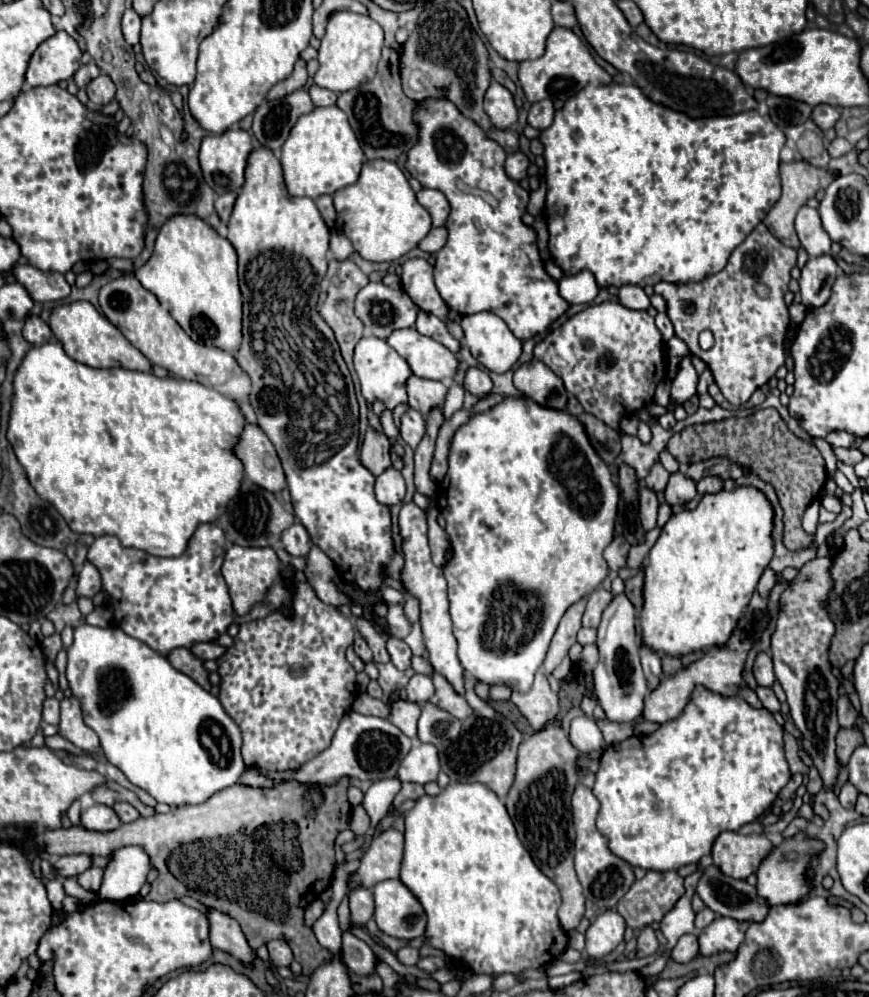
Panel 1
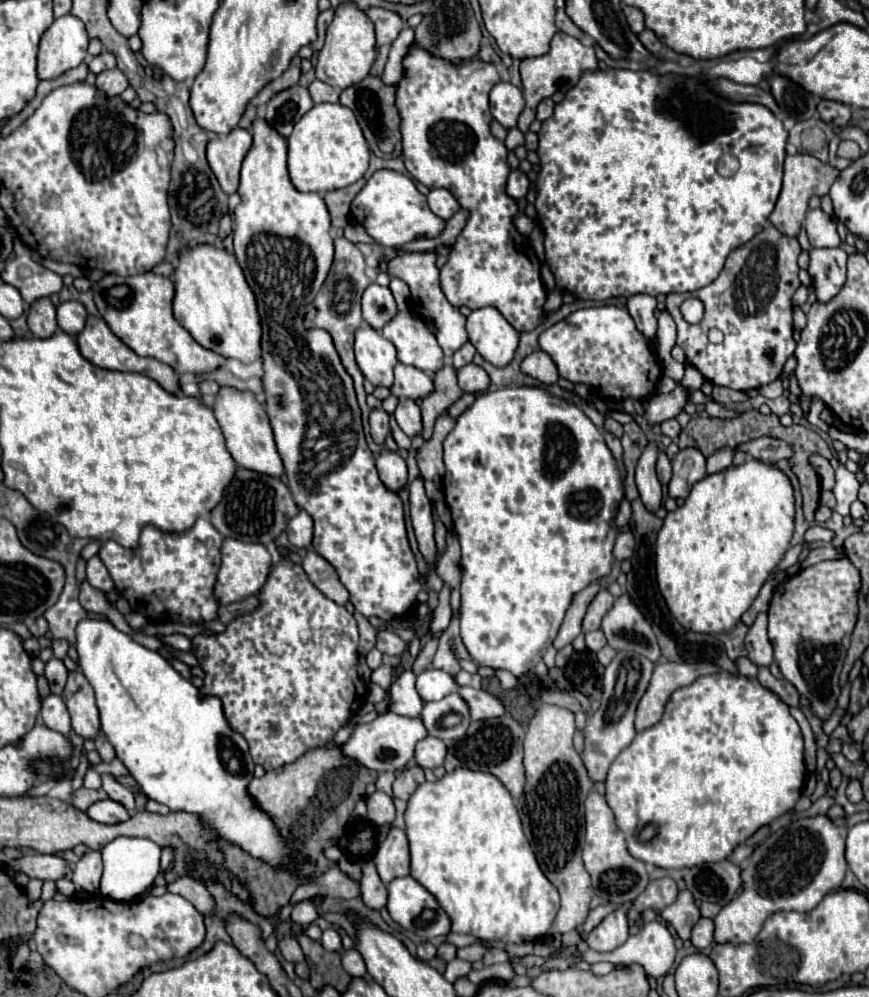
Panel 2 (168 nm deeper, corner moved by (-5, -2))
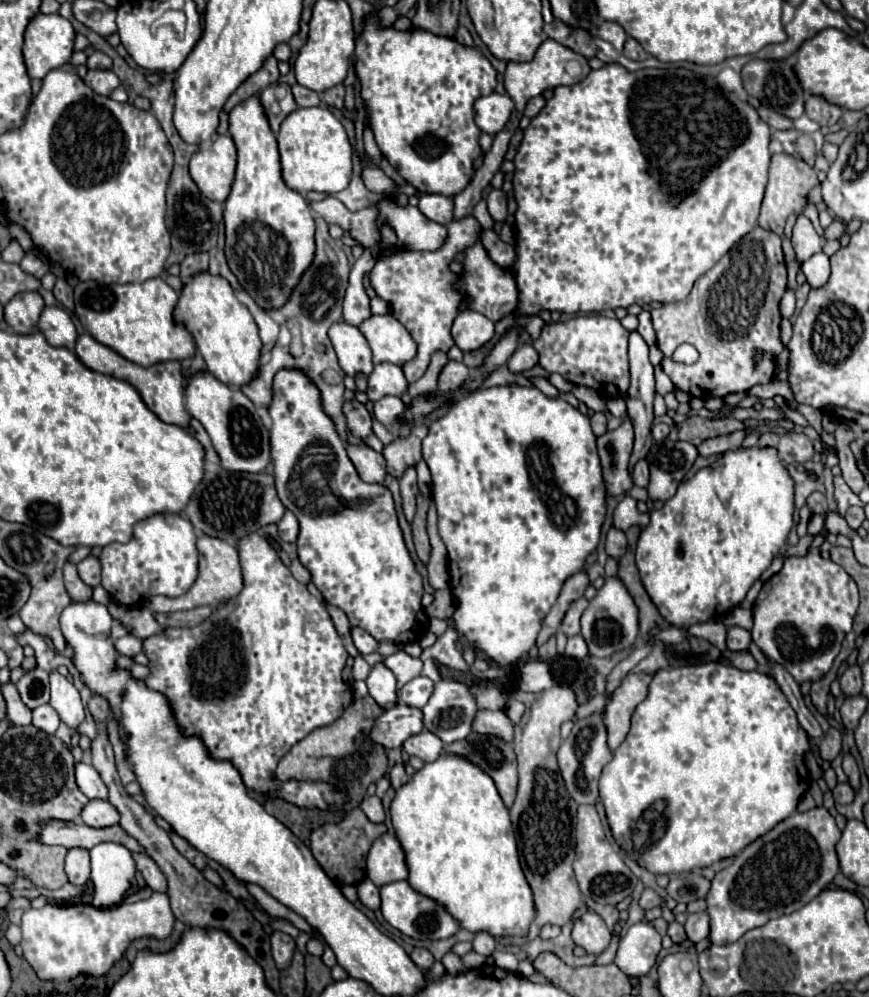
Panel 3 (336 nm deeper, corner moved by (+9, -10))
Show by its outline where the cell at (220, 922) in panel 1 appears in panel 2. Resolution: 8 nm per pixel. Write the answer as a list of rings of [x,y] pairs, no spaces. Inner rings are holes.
[[[178,876],[166,888],[168,888],[168,892],[180,894],[188,902],[192,902],[200,914],[214,914],[214,910],[216,910],[216,902],[214,902],[212,894],[192,876]]]

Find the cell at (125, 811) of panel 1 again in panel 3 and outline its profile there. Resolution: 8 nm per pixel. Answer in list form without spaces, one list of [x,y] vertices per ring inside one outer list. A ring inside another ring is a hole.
[[[76,764],[76,784],[88,798],[108,798],[108,788],[104,788],[104,782],[100,780],[100,774],[94,770],[92,764]]]

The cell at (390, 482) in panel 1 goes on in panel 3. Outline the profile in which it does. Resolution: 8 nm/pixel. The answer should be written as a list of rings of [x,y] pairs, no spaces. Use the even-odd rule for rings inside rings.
[[[348,444],[346,446],[348,456],[352,460],[352,464],[358,470],[358,476],[364,482],[374,482],[374,484],[382,484],[386,478],[386,464],[384,464],[384,456],[374,452],[370,446],[354,446]]]

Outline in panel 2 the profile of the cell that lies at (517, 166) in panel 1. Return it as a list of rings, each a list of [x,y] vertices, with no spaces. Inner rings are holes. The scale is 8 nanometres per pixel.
[[[514,170],[514,172],[510,172],[510,176],[508,176],[506,192],[508,192],[514,200],[520,200],[520,198],[526,196],[526,192],[528,192],[528,184],[530,184],[530,182],[528,182],[526,174],[520,172],[520,170]]]

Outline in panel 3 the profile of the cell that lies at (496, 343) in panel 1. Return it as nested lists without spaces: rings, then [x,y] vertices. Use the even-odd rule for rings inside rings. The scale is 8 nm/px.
[[[462,310],[452,324],[452,338],[462,352],[474,352],[494,338],[494,322],[480,312]]]

